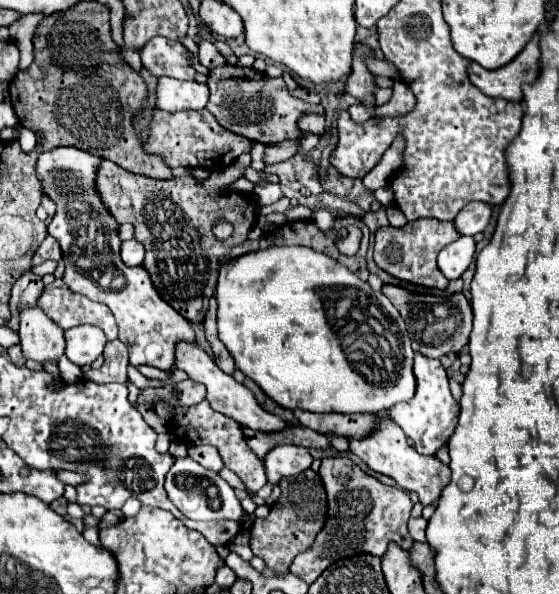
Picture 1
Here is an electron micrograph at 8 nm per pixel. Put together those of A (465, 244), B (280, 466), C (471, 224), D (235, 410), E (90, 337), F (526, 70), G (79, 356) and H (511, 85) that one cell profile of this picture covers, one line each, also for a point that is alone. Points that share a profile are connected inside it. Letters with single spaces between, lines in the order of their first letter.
A
B
C
D
E G
F H

